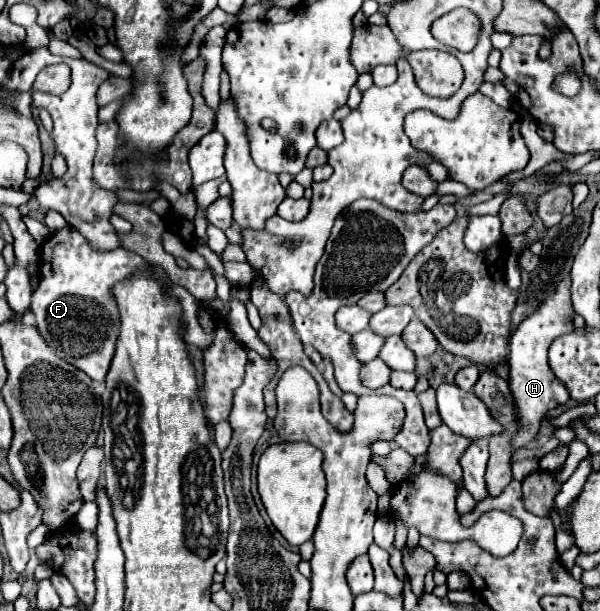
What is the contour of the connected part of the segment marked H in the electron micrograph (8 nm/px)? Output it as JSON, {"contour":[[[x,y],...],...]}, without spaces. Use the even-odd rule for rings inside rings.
{"contour":[[[566,275],[560,281],[560,287],[556,287],[556,291],[552,295],[548,295],[548,299],[544,299],[544,303],[528,319],[524,319],[520,323],[520,327],[516,327],[516,331],[510,337],[510,355],[508,355],[510,389],[514,395],[514,401],[516,401],[516,415],[520,417],[520,423],[522,423],[522,429],[514,437],[512,451],[516,451],[516,449],[524,447],[528,441],[532,441],[534,435],[538,433],[538,427],[540,427],[540,421],[544,419],[544,415],[550,409],[564,405],[570,399],[564,383],[560,383],[550,371],[548,347],[556,337],[576,331],[572,319],[574,319],[574,307],[570,301],[570,275]]]}

